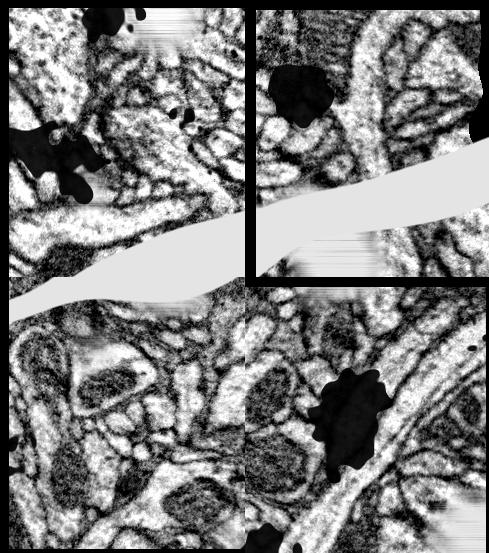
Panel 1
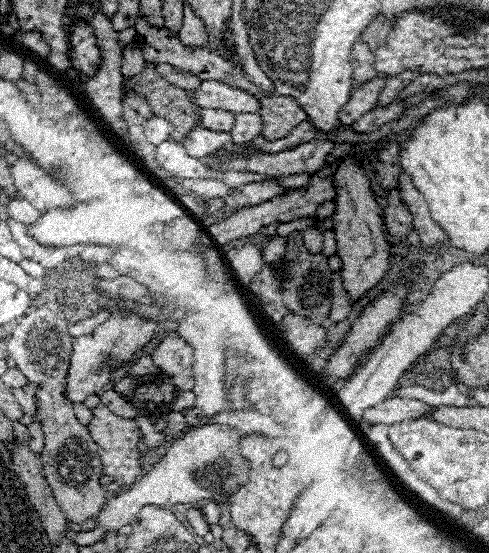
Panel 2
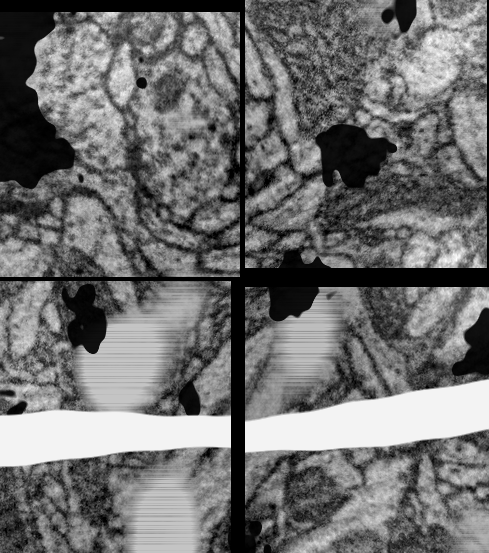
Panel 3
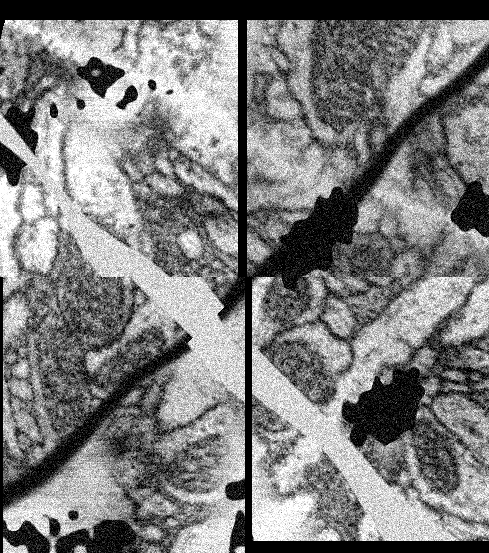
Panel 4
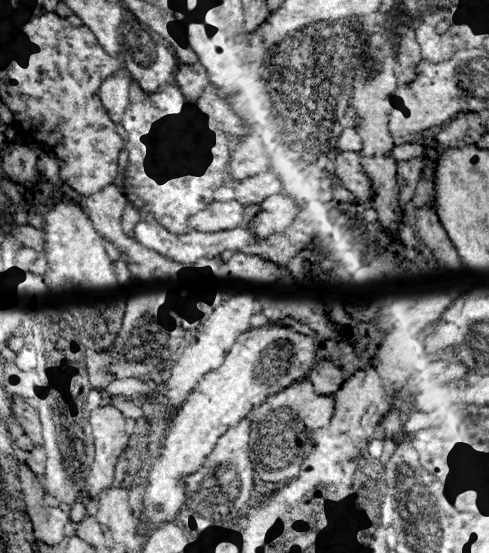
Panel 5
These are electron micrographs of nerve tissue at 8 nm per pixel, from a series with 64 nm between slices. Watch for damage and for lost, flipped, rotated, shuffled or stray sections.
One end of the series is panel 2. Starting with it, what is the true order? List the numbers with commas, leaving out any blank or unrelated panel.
2, 1, 4, 5, 3

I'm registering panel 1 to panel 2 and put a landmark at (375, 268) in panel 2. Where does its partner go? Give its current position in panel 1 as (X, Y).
(396, 320)

